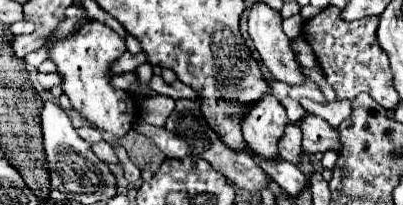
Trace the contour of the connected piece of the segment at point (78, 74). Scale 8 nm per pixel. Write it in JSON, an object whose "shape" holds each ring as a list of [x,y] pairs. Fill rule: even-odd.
{"shape":[[[89,20],[89,24],[83,24],[77,32],[65,36],[65,40],[49,46],[49,58],[57,64],[57,72],[63,78],[63,92],[71,100],[73,110],[77,110],[95,128],[101,128],[117,138],[123,138],[137,118],[135,98],[129,92],[115,90],[109,84],[109,68],[123,52],[125,42],[109,26],[95,20]]]}

